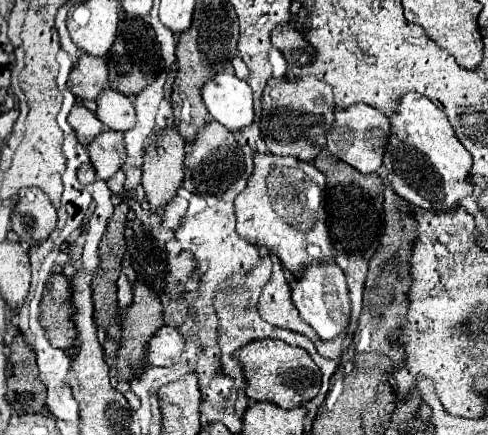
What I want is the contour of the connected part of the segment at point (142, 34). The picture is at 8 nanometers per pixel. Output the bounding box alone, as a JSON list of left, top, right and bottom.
[108,16,164,98]

